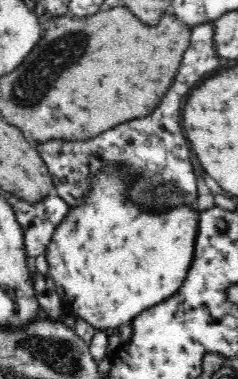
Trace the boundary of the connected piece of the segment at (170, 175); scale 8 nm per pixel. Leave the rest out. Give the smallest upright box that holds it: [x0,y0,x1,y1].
[33,21,221,211]

